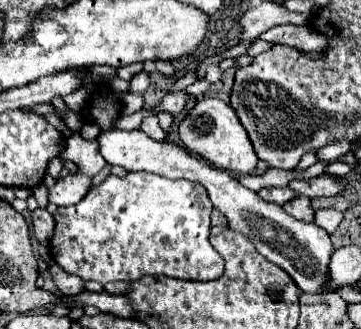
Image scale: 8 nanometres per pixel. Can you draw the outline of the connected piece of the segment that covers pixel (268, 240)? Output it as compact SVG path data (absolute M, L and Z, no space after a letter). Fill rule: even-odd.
M140 129L102 131L96 137L96 143L98 143L100 155L110 165L120 165L126 171L148 171L148 173L156 173L156 175L162 175L168 179L190 179L194 183L204 185L210 193L214 209L218 209L220 213L224 213L228 217L228 227L246 235L254 243L256 251L260 255L264 255L268 261L282 267L302 291L306 291L306 293L340 291L338 287L328 289L328 283L330 283L330 267L328 265L330 265L330 257L334 253L334 247L332 247L330 235L322 227L290 217L280 205L264 201L262 197L258 197L258 193L240 185L238 179L232 177L230 173L214 169L212 165L208 165L200 157L184 151L176 143L154 141L152 137L148 137Z

